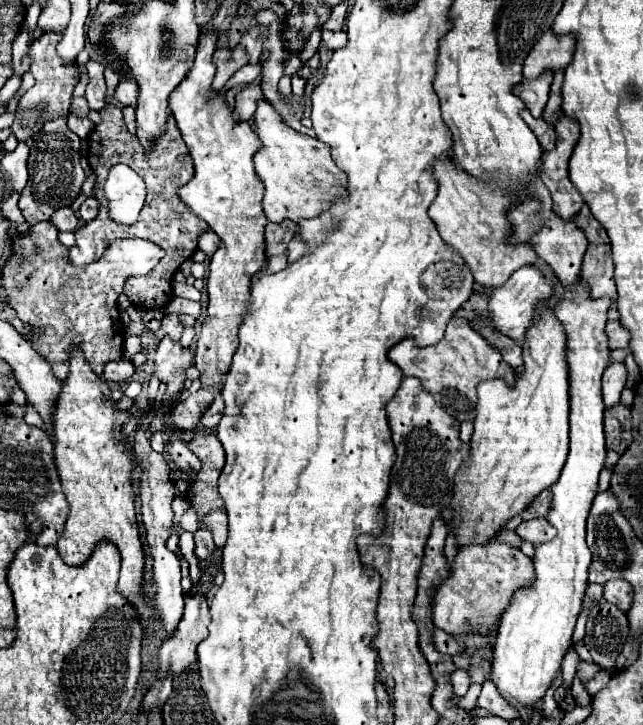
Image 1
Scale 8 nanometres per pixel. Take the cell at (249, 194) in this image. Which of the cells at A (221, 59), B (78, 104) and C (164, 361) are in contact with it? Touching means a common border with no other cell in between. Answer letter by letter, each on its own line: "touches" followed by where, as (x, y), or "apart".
A: touches (214, 74)
B: apart
C: touches (192, 356)

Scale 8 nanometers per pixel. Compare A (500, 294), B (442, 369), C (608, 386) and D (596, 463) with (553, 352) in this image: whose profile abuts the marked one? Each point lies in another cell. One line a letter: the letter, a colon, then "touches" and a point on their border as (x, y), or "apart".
A: touches (535, 316)
B: touches (486, 380)
C: apart
D: touches (568, 389)

